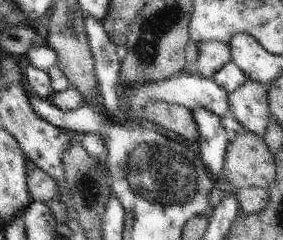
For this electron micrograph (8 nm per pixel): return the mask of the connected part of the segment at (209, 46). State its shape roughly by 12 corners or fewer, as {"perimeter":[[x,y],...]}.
{"perimeter":[[228,44],[198,45],[193,71],[212,78],[231,59]]}

